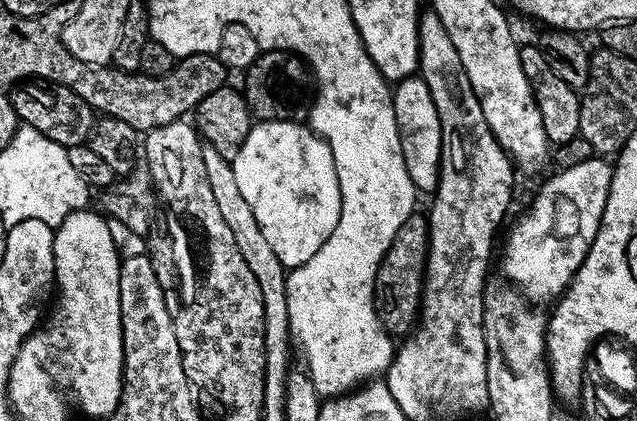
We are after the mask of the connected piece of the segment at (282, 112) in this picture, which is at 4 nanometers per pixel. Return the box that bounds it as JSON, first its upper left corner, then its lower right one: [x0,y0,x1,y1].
[244,51,315,120]

